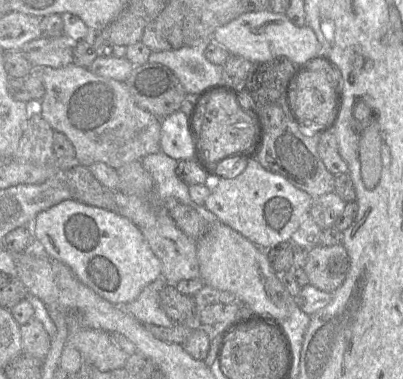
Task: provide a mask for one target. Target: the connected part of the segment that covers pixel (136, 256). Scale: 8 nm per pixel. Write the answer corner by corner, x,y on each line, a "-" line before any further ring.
67,199
36,216
32,223
32,235
45,254
66,264
83,284
113,305
134,301
148,284
162,274
161,263
151,250
142,230
115,210

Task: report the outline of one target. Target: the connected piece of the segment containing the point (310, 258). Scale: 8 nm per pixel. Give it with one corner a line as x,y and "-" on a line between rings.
317,245
308,251
303,267
309,284
319,290
333,293
344,282
350,268
350,258
344,246

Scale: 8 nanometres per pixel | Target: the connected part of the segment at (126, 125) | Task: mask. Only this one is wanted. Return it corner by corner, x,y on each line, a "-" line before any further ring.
74,62
61,68
35,69
40,74
45,87
45,94
35,110
55,132
63,133
71,141
79,165
89,168
96,162
103,162
118,169
161,150
161,120
135,103
125,82
98,76
89,68
78,66

